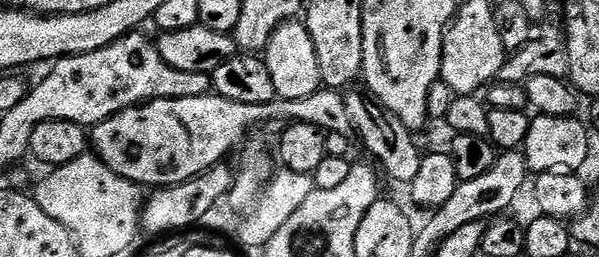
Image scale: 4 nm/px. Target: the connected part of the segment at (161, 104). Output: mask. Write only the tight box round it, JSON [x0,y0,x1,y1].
[92,86,354,186]

